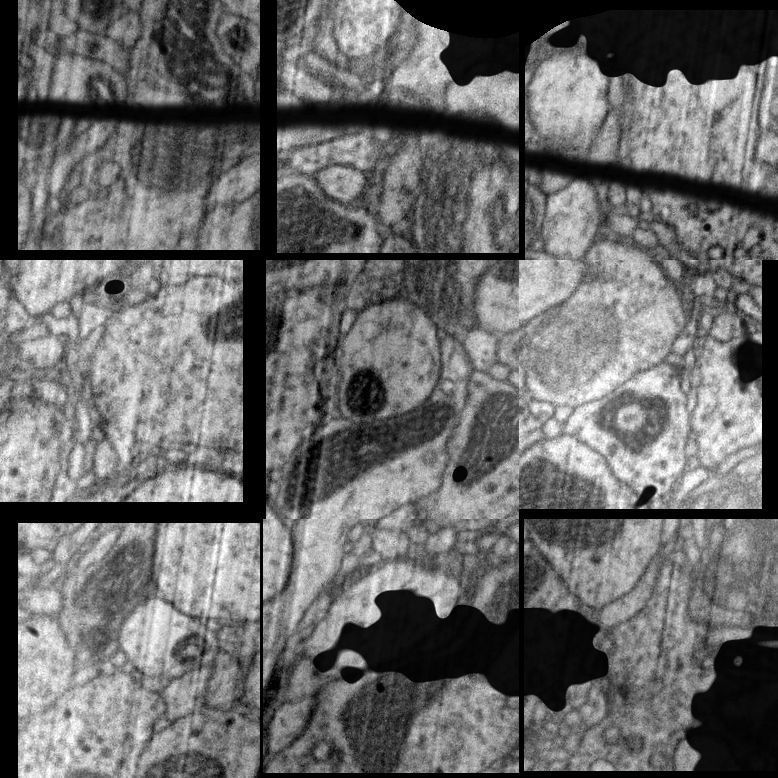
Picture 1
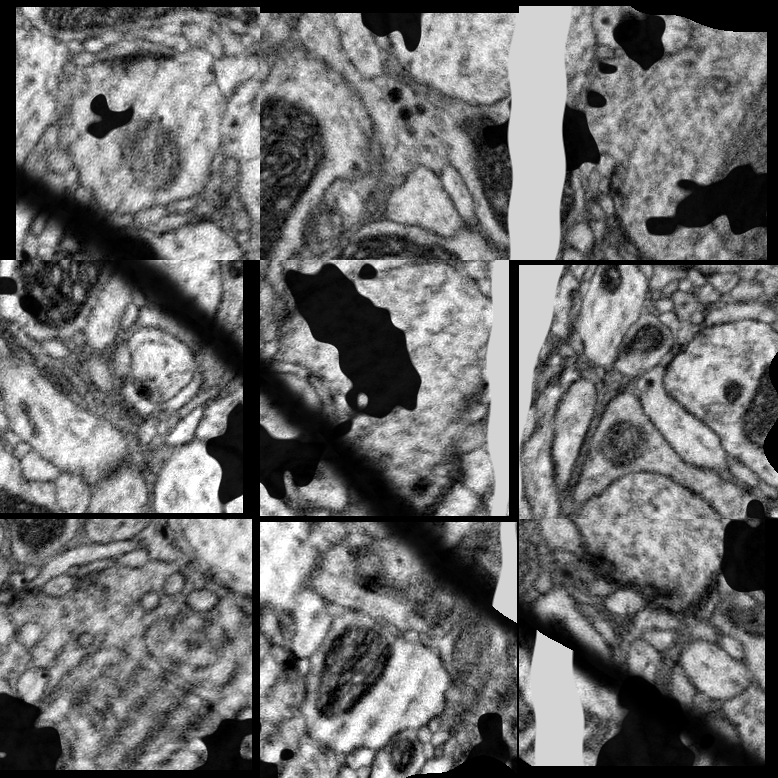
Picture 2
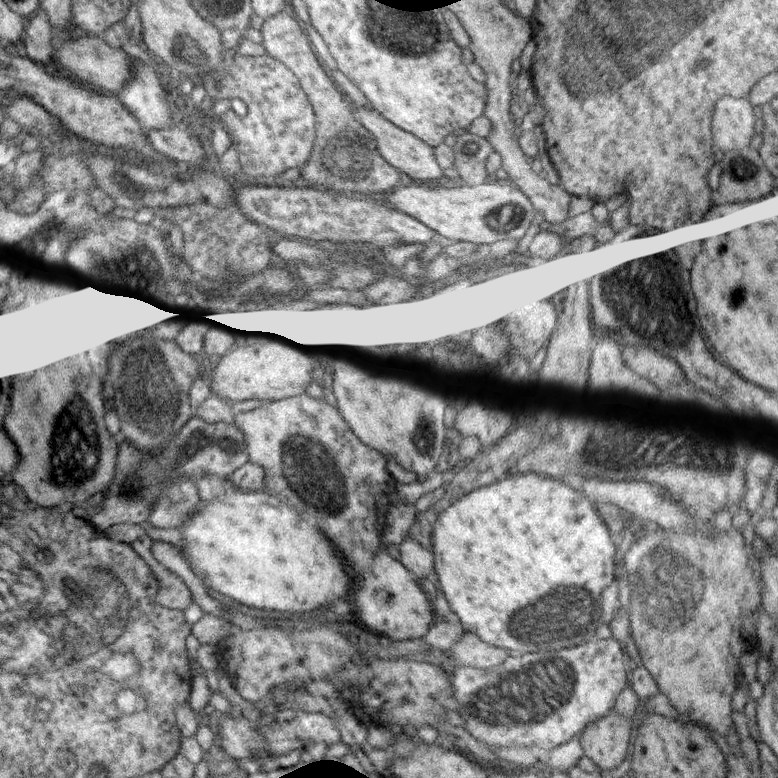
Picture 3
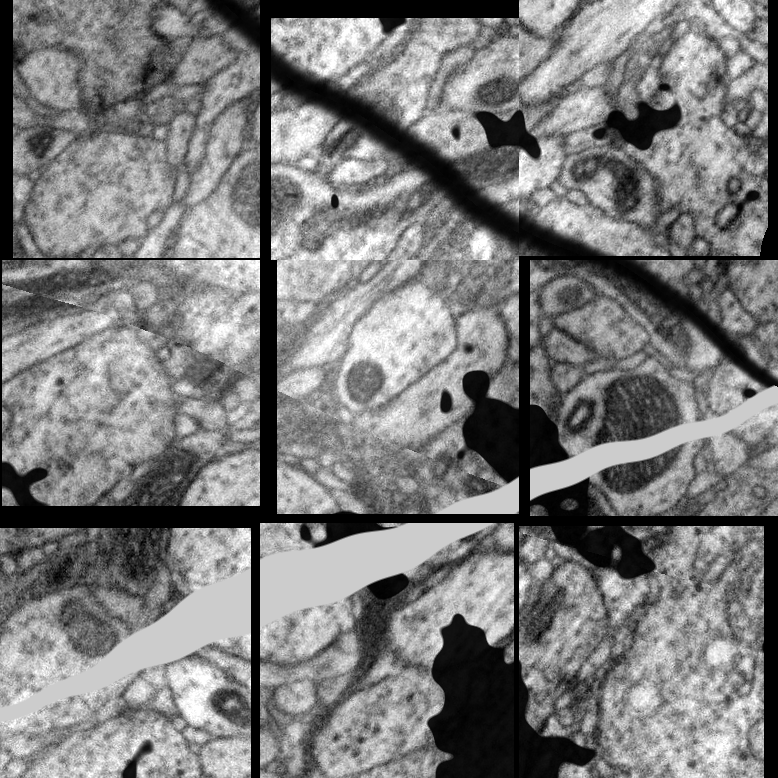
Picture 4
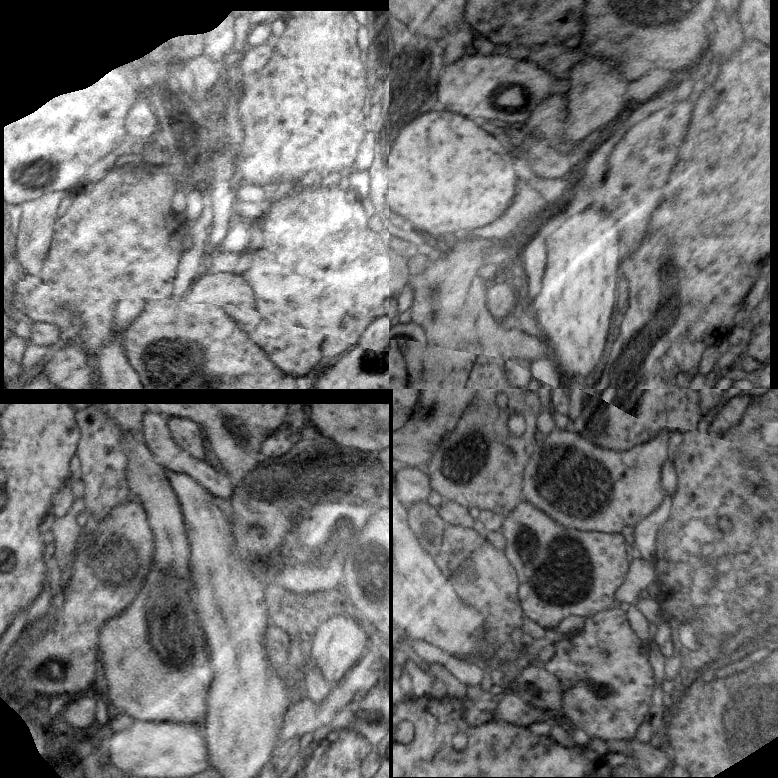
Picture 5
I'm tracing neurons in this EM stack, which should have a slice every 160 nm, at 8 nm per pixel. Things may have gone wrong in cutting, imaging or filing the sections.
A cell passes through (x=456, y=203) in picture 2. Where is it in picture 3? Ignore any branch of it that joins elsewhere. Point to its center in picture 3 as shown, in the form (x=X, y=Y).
(x=663, y=374)

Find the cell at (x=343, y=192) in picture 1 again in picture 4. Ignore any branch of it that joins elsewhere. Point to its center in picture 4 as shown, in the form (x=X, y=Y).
(x=347, y=172)

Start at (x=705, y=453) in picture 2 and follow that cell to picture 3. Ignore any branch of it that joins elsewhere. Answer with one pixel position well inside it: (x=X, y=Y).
(x=401, y=150)

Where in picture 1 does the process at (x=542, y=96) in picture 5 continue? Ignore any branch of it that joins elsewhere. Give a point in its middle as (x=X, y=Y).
(x=157, y=639)

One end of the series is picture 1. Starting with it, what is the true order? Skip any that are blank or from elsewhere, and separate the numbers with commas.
1, 5, 4, 3, 2

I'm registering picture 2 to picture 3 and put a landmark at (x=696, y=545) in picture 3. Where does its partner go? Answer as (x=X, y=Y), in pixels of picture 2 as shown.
(x=196, y=106)

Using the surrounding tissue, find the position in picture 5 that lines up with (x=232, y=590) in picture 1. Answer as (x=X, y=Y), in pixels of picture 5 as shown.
(x=464, y=150)

